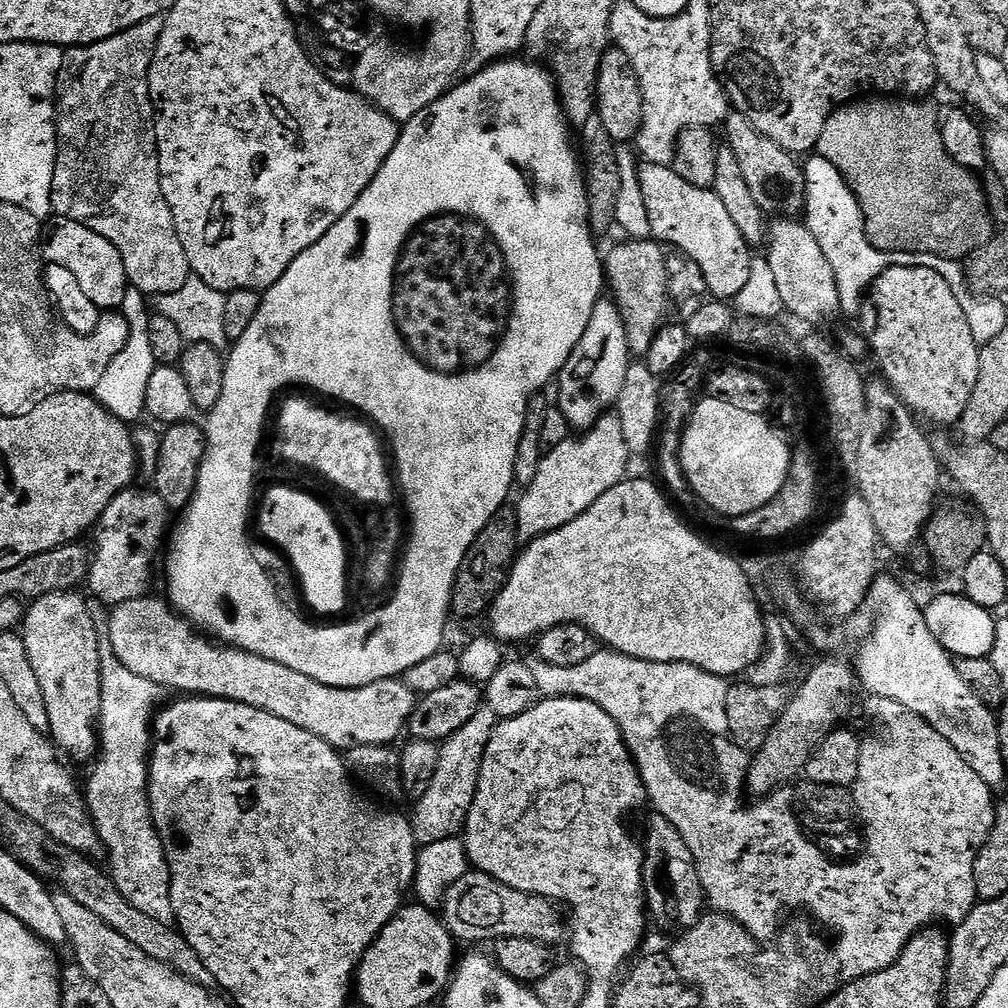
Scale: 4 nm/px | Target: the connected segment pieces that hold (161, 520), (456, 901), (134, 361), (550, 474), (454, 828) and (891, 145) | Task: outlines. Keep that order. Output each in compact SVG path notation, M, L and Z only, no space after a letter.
M131 488L116 495L94 529L97 548L96 552L94 548L86 581L87 587L90 586L89 593L111 608L147 595L151 589L152 570L166 536L170 516L172 510L154 490Z
M470 870L465 876L458 878L458 882L451 884L444 893L443 904L444 925L457 941L495 942L506 938L530 938L534 942L556 946L556 943L566 936L565 917L564 920L560 917L561 909L553 901L526 894L522 890L514 890L484 872Z
M129 287L120 310L127 318L127 324L130 326L130 338L127 340L122 353L114 358L114 362L110 364L110 369L106 370L106 374L102 376L94 395L104 408L110 410L124 423L132 424L134 420L145 415L146 389L154 369L158 365L150 346L149 322L152 314L147 296L138 291L137 288Z
M605 414L600 417L600 421L593 428L577 436L580 436L577 440L576 437L570 438L562 442L562 446L554 446L545 451L542 462L538 466L538 474L534 476L534 482L527 484L521 491L524 493L521 494L520 501L515 501L518 534L521 541L537 540L539 536L545 536L548 532L574 522L574 518L586 514L586 510L590 510L590 506L594 506L594 502L598 502L598 498L602 498L606 490L614 490L614 486L618 486L629 475L630 453L626 446L626 437L622 435L622 422L619 416Z
M482 706L478 714L474 714L474 718L466 722L466 726L462 726L462 730L458 730L451 738L443 741L434 782L430 782L430 790L426 790L424 797L414 804L416 816L411 817L411 822L417 845L451 840L463 829L468 821L470 806L474 802L474 794L482 770L482 758L486 754L486 746L497 723L494 710Z
M857 98L851 104L844 105L843 108L837 108L834 114L822 126L822 138L818 138L814 149L815 155L826 158L838 174L850 186L850 190L858 198L860 209L864 215L864 229L868 235L870 243L878 250L883 252L902 252L908 251L914 254L932 254L938 258L963 261L974 250L986 246L996 235L998 228L993 223L991 210L987 206L987 196L984 193L984 186L981 177L977 173L970 171L966 166L954 162L946 150L946 142L942 142L942 123L941 109L936 109L934 105L927 104L929 101L924 98Z

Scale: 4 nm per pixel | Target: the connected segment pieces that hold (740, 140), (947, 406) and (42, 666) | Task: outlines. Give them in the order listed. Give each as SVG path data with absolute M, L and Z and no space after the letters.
M732 110L728 113L728 119L722 125L722 131L728 135L726 147L734 150L734 158L738 158L742 175L746 177L750 185L750 194L758 201L758 206L772 218L796 218L803 213L804 195L804 169L801 161L793 153L787 152L782 146L778 146L770 138L763 136L752 125L750 118L742 113Z
M898 265L887 268L872 285L870 304L876 307L870 348L893 393L917 417L959 425L978 383L981 345L971 334L954 290L934 270Z
M79 591L55 592L37 596L24 613L22 635L26 642L26 652L30 654L30 666L38 674L42 685L42 695L46 697L46 714L50 714L48 732L57 749L76 760L95 761L100 750L100 707L102 706L102 686L100 685L100 660L98 643L94 634L94 622L90 622L89 611L84 605L85 597Z

